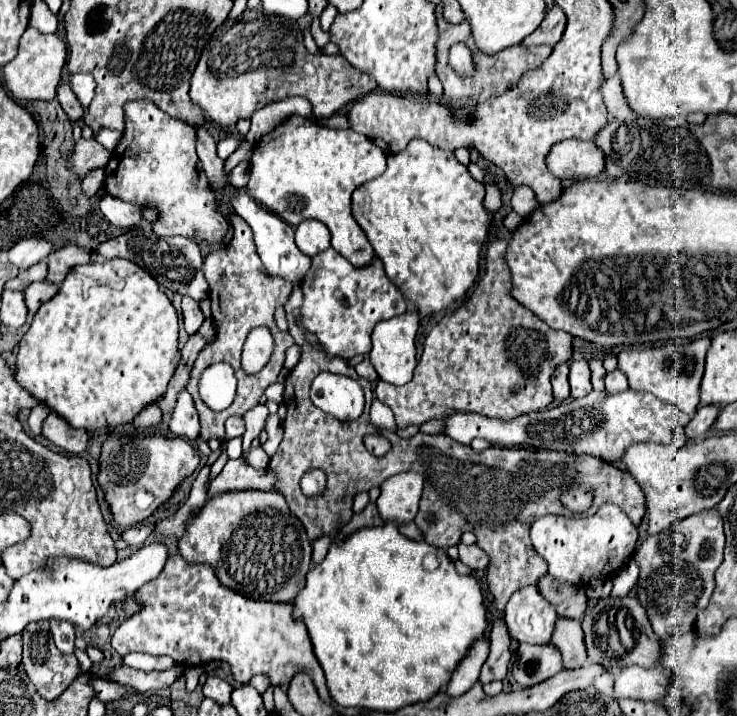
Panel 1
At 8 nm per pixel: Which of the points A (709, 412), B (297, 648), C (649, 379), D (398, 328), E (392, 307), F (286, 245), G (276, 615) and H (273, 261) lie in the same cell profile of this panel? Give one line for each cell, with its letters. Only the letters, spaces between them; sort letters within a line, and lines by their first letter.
A
B G
C
D
E
F H

